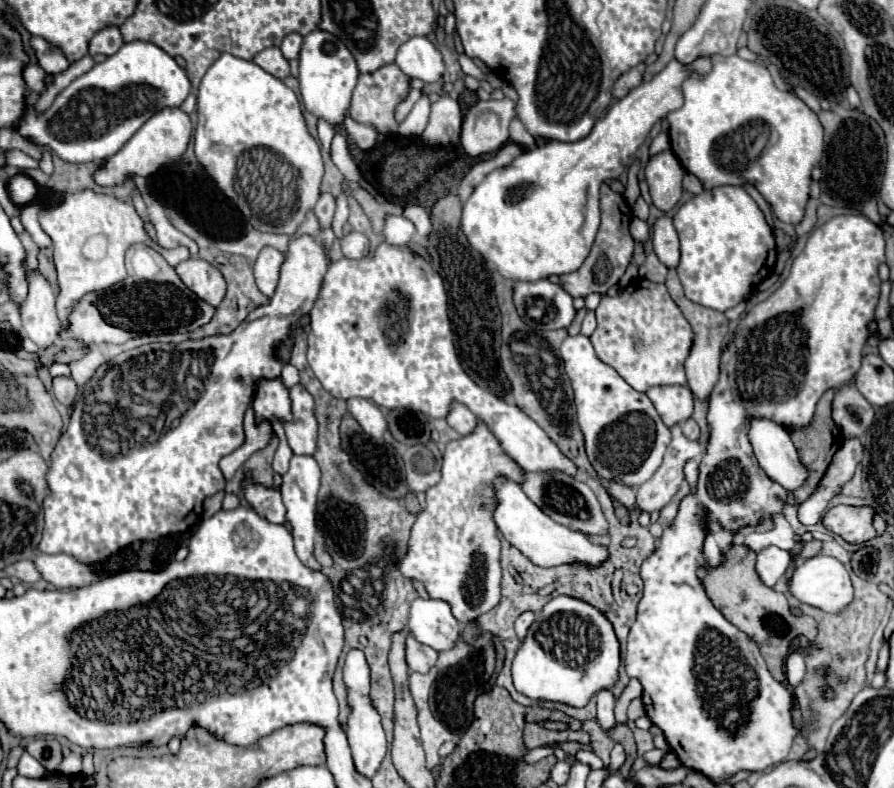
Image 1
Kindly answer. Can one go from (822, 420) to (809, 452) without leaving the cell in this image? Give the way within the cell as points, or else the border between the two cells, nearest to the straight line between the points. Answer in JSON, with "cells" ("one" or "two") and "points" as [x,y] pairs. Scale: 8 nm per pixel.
{"cells":"one","points":[[817,440]]}

